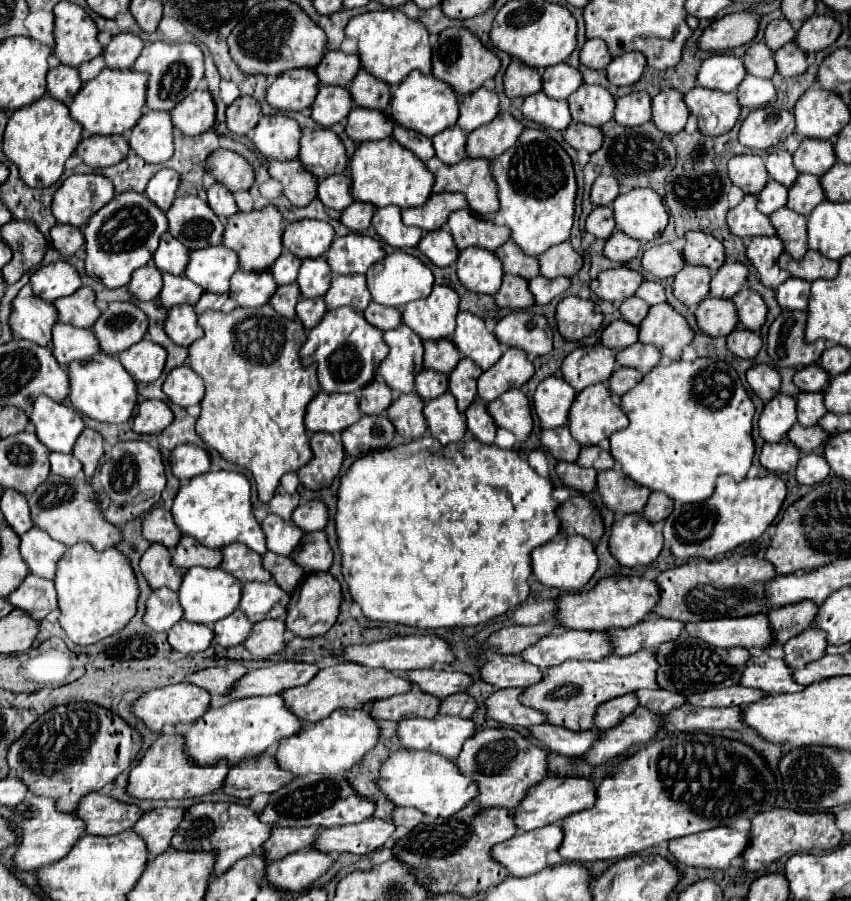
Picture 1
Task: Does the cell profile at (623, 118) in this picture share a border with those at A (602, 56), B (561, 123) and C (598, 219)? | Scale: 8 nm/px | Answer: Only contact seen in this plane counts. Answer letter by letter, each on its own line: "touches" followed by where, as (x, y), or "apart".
A: apart
B: apart
C: apart

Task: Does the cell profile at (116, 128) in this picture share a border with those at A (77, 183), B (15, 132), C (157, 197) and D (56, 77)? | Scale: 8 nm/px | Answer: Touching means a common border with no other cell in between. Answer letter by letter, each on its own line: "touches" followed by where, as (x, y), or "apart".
A: apart
B: touches (75, 120)
C: apart
D: touches (75, 95)

